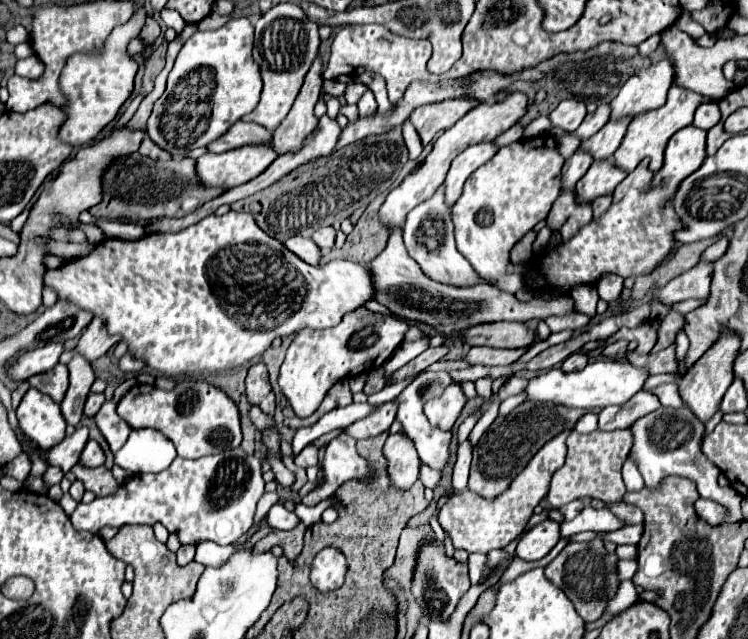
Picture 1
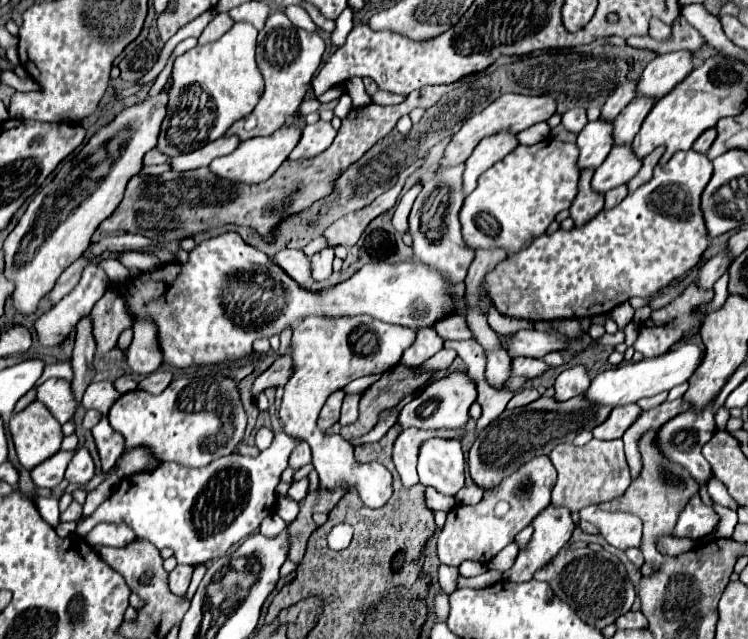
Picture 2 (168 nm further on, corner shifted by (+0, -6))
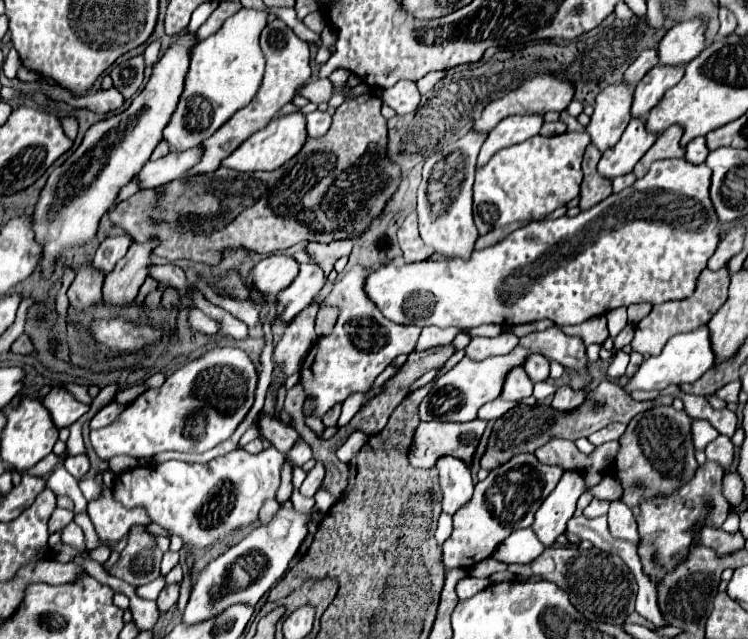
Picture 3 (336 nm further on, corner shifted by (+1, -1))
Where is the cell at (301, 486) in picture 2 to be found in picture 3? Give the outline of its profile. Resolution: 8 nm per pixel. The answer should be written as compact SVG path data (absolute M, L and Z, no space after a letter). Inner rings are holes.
M316 463L316 465L314 465L314 469L312 469L312 471L308 471L308 477L304 479L304 483L302 483L300 491L302 491L306 497L314 497L314 495L316 495L316 491L320 489L320 485L322 485L324 475L326 475L324 465L322 465L322 463Z

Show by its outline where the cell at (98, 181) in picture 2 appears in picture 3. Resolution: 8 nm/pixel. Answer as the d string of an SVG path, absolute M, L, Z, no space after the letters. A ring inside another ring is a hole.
M182 33L164 51L160 61L154 65L150 81L146 83L142 93L132 99L130 107L126 111L122 111L122 113L110 115L108 119L92 125L86 131L82 145L64 161L64 165L56 167L52 171L52 175L48 177L48 181L46 181L46 185L42 189L42 195L40 195L38 203L36 203L36 209L34 209L34 233L36 233L36 239L44 247L44 253L42 253L42 259L40 259L40 267L44 269L44 275L52 275L54 261L64 249L84 245L84 243L88 243L88 241L92 241L96 237L98 221L114 205L114 201L118 197L118 191L144 167L144 163L150 159L154 147L162 141L162 131L168 125L170 115L174 113L174 107L178 105L178 95L182 95L186 71L188 71L188 65L190 65L190 47L194 47L194 43L198 43L196 35Z

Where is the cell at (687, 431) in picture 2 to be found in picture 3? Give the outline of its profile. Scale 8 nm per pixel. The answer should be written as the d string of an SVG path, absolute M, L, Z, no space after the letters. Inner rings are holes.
M692 419L692 439L694 439L696 449L704 449L716 437L718 437L718 431L708 421Z

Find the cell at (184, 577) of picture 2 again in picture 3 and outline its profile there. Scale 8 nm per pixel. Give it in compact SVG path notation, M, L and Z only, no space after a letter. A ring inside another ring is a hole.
M170 585L170 587L166 587L166 589L158 595L156 605L158 605L158 613L160 613L160 615L164 615L164 613L178 601L178 589L180 589L180 585Z

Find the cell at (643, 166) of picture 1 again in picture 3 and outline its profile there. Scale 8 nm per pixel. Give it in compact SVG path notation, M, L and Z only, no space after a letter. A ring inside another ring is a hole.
M678 125L668 127L658 137L658 141L646 151L646 155L638 161L638 165L634 167L636 177L644 177L648 173L650 165L658 159L680 159L680 157L684 157L684 149L680 147L680 139L682 139L682 127L678 127Z

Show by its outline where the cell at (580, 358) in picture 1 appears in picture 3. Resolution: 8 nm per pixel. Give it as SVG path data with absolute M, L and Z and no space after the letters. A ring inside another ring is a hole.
M562 385L556 395L554 395L554 401L552 401L552 407L556 411L562 411L562 413L570 413L574 409L578 409L582 403L584 403L584 391L570 391L568 385Z

